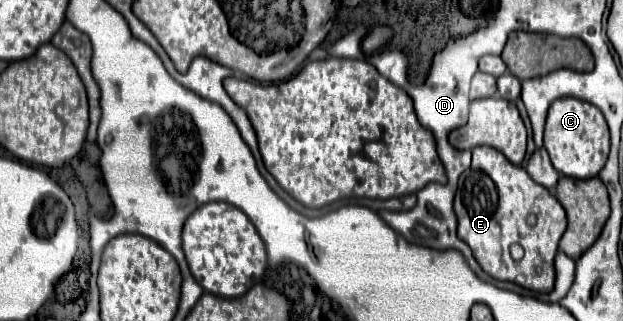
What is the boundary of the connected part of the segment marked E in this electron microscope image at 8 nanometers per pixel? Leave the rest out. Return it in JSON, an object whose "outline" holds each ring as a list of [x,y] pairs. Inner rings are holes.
{"outline":[[[477,146],[473,148],[473,162],[469,170],[461,176],[459,190],[455,196],[455,214],[459,220],[457,234],[463,242],[467,242],[473,250],[473,256],[477,258],[479,266],[493,278],[497,280],[509,280],[515,284],[521,284],[523,288],[531,288],[537,292],[551,292],[555,284],[555,268],[553,268],[553,258],[557,252],[557,244],[567,228],[567,218],[565,210],[559,204],[559,200],[541,184],[533,182],[531,176],[521,168],[511,164],[499,150],[491,146]],[[535,214],[537,222],[535,226],[527,224],[527,218]],[[511,244],[521,244],[525,250],[525,256],[517,262],[509,254]]]}

